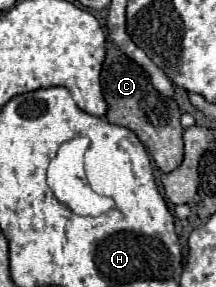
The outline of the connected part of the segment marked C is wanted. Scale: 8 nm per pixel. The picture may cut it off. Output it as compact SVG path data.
M108 49L104 71L102 71L102 89L104 97L110 103L110 111L106 113L106 119L110 123L128 127L138 135L138 139L146 145L150 155L154 157L160 171L170 173L176 169L184 159L184 143L182 143L182 125L180 125L180 109L178 103L172 97L160 95L152 83L148 73L134 63L130 57L126 57L120 49Z

